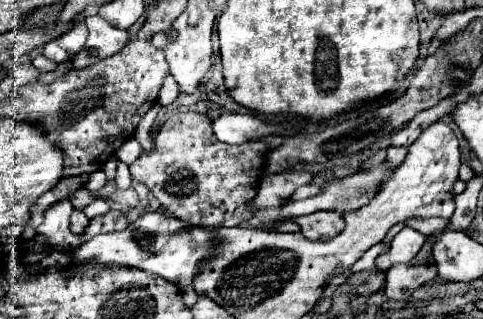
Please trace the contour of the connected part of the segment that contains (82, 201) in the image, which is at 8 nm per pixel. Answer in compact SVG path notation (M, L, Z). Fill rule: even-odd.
M81 187L77 193L73 193L73 197L69 197L69 201L71 201L75 207L79 207L79 209L83 209L85 205L89 205L94 200L95 198L85 187Z

